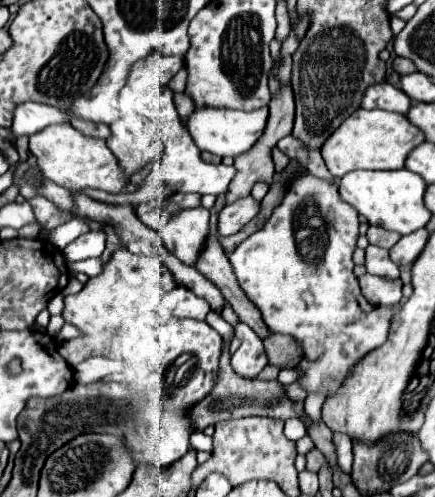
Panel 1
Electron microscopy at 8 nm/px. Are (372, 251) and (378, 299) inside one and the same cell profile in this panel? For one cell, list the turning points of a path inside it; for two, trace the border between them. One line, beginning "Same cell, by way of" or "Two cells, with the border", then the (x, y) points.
Two cells, with the border (367, 273), (379, 277), (381, 280), (388, 279), (388, 281), (394, 282), (395, 280), (400, 279)

